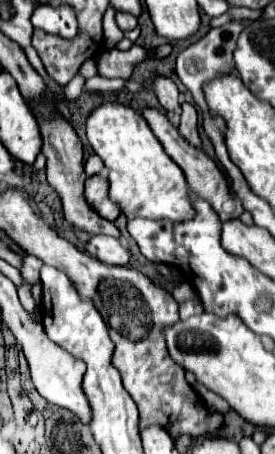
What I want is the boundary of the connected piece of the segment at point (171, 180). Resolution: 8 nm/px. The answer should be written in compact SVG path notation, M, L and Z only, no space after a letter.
M102 104L88 116L86 134L94 152L102 158L108 170L110 198L118 202L128 220L140 216L150 220L186 222L196 216L184 172L164 152L140 112L120 104Z

